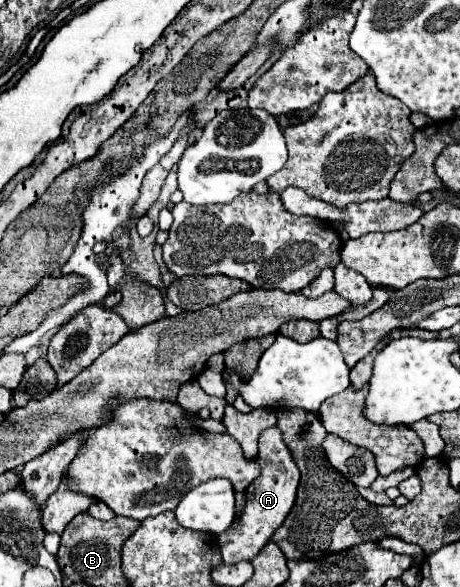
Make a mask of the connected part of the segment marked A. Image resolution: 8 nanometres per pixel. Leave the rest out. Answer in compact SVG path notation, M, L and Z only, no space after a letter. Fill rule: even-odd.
M271 427L261 433L259 437L259 463L261 463L261 477L257 477L245 491L245 509L239 519L231 523L227 531L223 531L219 539L223 563L233 565L239 561L253 561L259 551L271 541L275 529L283 525L285 517L289 515L299 487L299 469L281 439L277 427Z

